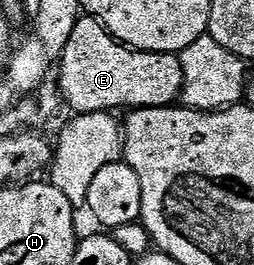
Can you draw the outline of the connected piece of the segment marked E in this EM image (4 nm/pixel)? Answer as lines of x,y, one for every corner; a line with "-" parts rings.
81,16
78,24
74,24
74,32
70,32
70,40
66,40
66,48
64,55
60,58
58,63
58,74
60,70
60,94
73,106
73,111
76,114
89,114
90,112
98,112
99,110
105,112
120,112
123,106
127,108
139,108
142,106
171,106
184,93
184,73
182,72
182,64
179,57
174,54
155,54
154,52
146,52
145,50
133,50
132,47
124,45
118,39
113,38
108,33
108,29
102,25
97,18
91,16

